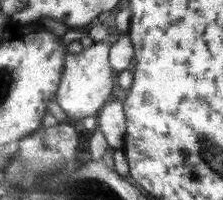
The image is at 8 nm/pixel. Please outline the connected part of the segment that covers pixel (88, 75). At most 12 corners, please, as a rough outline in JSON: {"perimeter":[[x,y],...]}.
{"perimeter":[[112,41],[65,47],[56,101],[74,120],[114,97]]}

